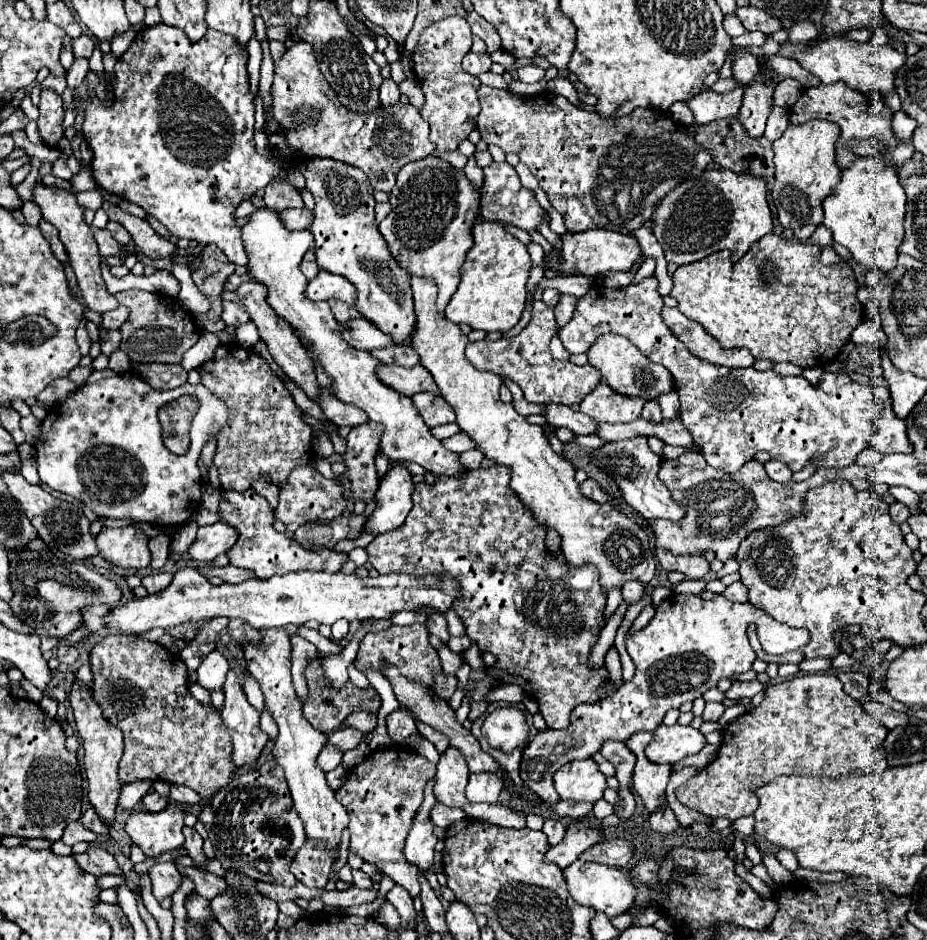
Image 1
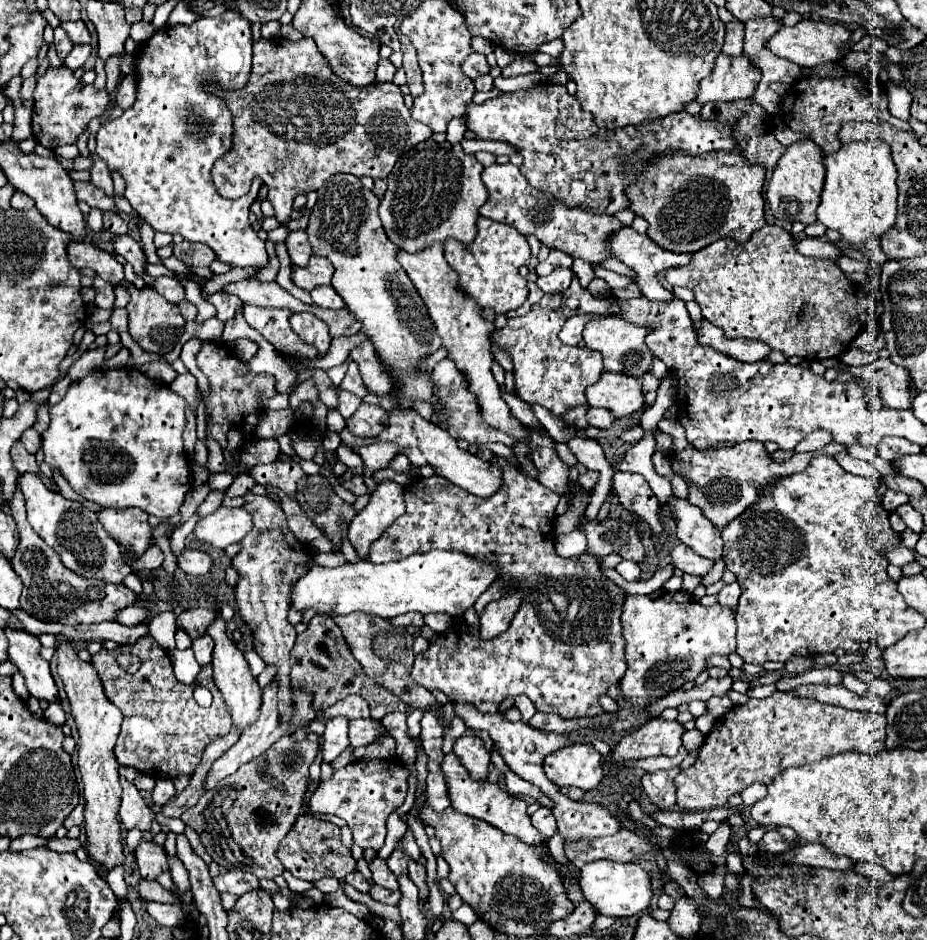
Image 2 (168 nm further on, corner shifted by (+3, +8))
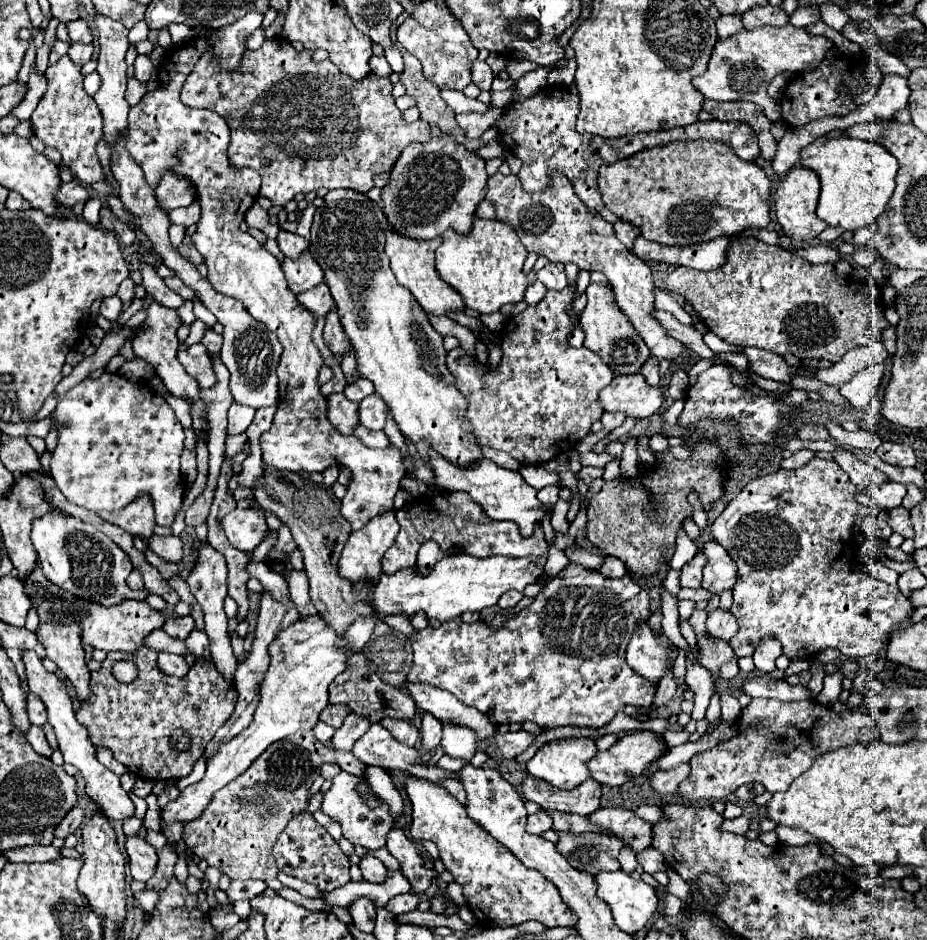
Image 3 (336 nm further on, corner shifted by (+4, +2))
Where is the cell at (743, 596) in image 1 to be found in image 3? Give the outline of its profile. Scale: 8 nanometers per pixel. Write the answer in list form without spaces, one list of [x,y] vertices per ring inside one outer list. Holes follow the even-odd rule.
[[[716,609],[714,613],[708,615],[706,619],[706,629],[712,637],[716,639],[722,639],[722,641],[730,641],[736,631],[738,631],[738,625],[736,625],[736,619],[730,611],[722,611],[722,609]]]

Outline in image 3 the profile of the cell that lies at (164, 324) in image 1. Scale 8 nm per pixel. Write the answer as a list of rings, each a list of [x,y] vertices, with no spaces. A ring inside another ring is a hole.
[[[156,301],[148,307],[148,319],[144,323],[144,331],[140,331],[134,341],[132,341],[132,349],[136,353],[136,357],[148,361],[154,369],[156,375],[162,379],[162,383],[166,385],[166,389],[180,399],[188,399],[190,405],[190,415],[192,415],[192,429],[196,433],[196,441],[206,441],[208,439],[208,431],[210,431],[210,421],[208,421],[208,405],[200,399],[200,385],[198,381],[186,373],[186,369],[178,363],[176,359],[176,351],[180,347],[178,339],[176,339],[176,329],[180,327],[180,319],[176,309],[166,309],[162,305],[158,305]]]

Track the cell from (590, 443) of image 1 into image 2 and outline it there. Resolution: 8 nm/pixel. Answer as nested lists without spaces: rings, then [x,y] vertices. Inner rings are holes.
[[[631,425],[631,427],[627,427],[627,429],[621,433],[621,441],[633,445],[633,443],[637,443],[637,441],[641,439],[641,435],[643,435],[643,427]]]

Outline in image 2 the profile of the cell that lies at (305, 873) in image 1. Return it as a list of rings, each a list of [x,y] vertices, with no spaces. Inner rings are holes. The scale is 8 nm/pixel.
[[[309,815],[297,817],[297,823],[289,831],[289,835],[281,841],[277,857],[291,875],[305,881],[319,881],[323,877],[345,879],[345,875],[349,875],[355,869],[351,851],[341,843],[341,829],[331,821],[315,819]]]

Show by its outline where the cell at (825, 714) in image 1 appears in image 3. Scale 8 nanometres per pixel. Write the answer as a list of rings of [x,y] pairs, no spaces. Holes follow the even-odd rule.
[[[752,699],[750,705],[742,709],[738,723],[750,729],[740,737],[724,741],[710,751],[696,753],[690,759],[692,771],[680,783],[682,797],[690,801],[726,801],[726,797],[744,783],[762,783],[772,793],[786,791],[794,777],[804,773],[818,755],[880,737],[868,713],[846,711],[844,715],[836,715],[816,701],[782,703],[776,699]]]

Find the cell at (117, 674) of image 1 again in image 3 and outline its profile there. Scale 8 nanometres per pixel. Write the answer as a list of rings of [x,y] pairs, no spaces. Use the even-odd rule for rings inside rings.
[[[142,647],[136,653],[110,651],[106,661],[102,661],[102,669],[92,673],[90,677],[92,695],[88,697],[88,701],[80,703],[80,709],[76,711],[76,719],[88,729],[90,741],[96,747],[110,749],[114,753],[114,759],[120,761],[132,775],[142,779],[152,779],[152,781],[172,781],[172,779],[182,779],[192,771],[198,757],[204,753],[204,745],[208,745],[208,741],[214,737],[220,725],[224,725],[224,721],[228,721],[228,717],[232,715],[238,693],[234,685],[228,685],[228,681],[224,681],[224,677],[220,677],[220,673],[208,661],[196,661],[184,677],[170,677],[158,669],[156,655],[158,653],[150,647]],[[116,661],[136,663],[138,675],[132,683],[116,681],[116,677],[112,675],[112,665]],[[178,727],[192,735],[192,747],[182,753],[170,747],[170,733]]]

